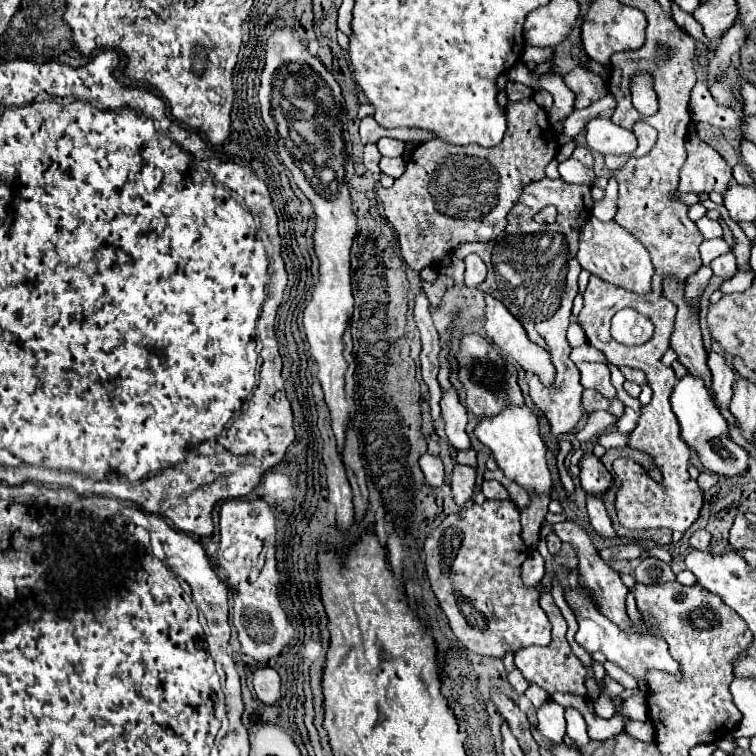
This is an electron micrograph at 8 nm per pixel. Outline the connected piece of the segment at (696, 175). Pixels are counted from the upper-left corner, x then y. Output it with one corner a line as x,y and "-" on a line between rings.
696,134
686,138
688,160
680,170
680,192
724,192
732,180
732,168
726,160

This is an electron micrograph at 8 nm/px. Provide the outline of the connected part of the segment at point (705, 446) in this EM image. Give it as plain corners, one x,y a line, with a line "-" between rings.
686,374
684,378
680,378
678,384
674,386
670,402
672,402
674,414
680,422
684,442
698,452
700,462
706,470
720,474
720,476
736,476
748,468
748,452
730,440
728,424
722,418
722,414
718,412
712,392
706,388
702,378
694,376
694,374

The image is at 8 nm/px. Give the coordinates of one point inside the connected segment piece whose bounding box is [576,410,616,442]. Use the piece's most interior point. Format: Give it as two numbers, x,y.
599,421

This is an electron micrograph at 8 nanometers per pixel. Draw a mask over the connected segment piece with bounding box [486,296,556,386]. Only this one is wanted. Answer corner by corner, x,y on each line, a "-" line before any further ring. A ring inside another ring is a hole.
486,296
486,332
488,332
488,338
500,346
502,352
506,352
508,356
512,356
522,368
526,374
534,374
538,376
538,380
544,384
544,386
554,386
554,376
556,376
556,370
554,370
554,364
550,360
550,354
546,350
542,350
542,346
530,342
526,330
522,328
522,322
518,322
518,318
514,318
506,306
502,306
502,302
498,302
496,298
490,298

